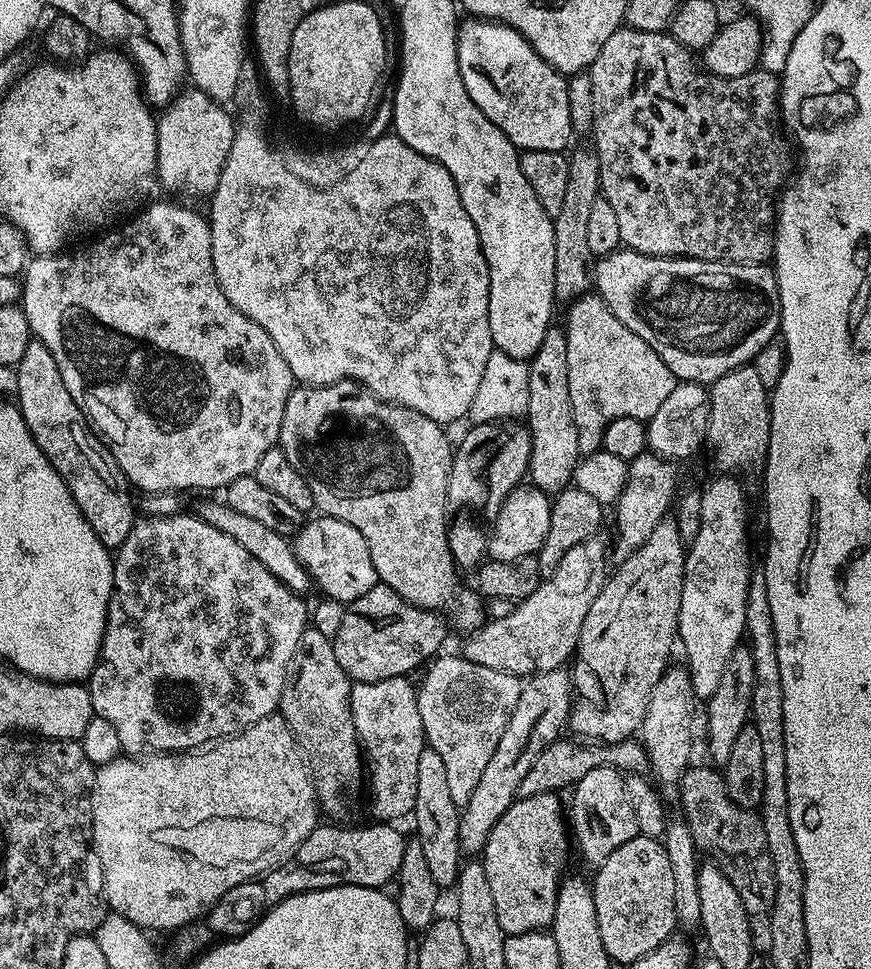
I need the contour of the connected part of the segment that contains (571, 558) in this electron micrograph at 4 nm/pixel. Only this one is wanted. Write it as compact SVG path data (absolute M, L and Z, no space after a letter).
M597 534L586 542L578 542L558 562L558 570L541 579L534 594L519 601L507 618L488 620L471 633L465 639L468 641L462 648L463 656L478 666L490 666L490 670L511 672L521 678L564 668L573 659L586 614L610 572L607 556L610 544L602 537Z

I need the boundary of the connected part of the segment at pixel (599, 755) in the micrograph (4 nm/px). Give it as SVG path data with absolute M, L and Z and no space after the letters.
M561 738L549 744L548 749L534 762L534 766L526 770L526 778L522 778L522 784L518 786L516 795L517 797L533 796L539 792L556 792L564 787L567 789L581 780L587 772L603 764L607 768L619 768L628 774L644 774L650 768L648 754L639 739L619 740L616 744L594 744L577 742L572 738Z

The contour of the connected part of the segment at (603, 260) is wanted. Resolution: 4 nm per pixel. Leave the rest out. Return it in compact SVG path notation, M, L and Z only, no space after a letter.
M617 250L608 256L601 256L594 264L594 292L601 296L614 318L626 326L626 330L634 330L666 366L676 375L677 381L690 384L703 384L711 386L722 374L726 374L735 368L742 368L753 363L752 360L768 343L777 339L780 331L780 299L778 298L778 286L776 285L775 271L767 263L763 264L726 264L722 260L686 260L670 256L647 256L641 252L631 250Z

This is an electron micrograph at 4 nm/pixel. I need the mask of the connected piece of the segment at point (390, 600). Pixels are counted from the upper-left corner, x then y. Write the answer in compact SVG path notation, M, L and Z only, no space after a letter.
M378 582L373 588L366 590L362 598L347 605L342 618L342 627L339 628L336 636L331 637L334 658L338 658L338 666L342 666L348 679L357 684L382 682L382 678L408 676L420 663L423 665L431 661L443 649L440 647L444 644L444 624L446 628L445 617L439 611L415 608L413 604L394 594L394 590Z

